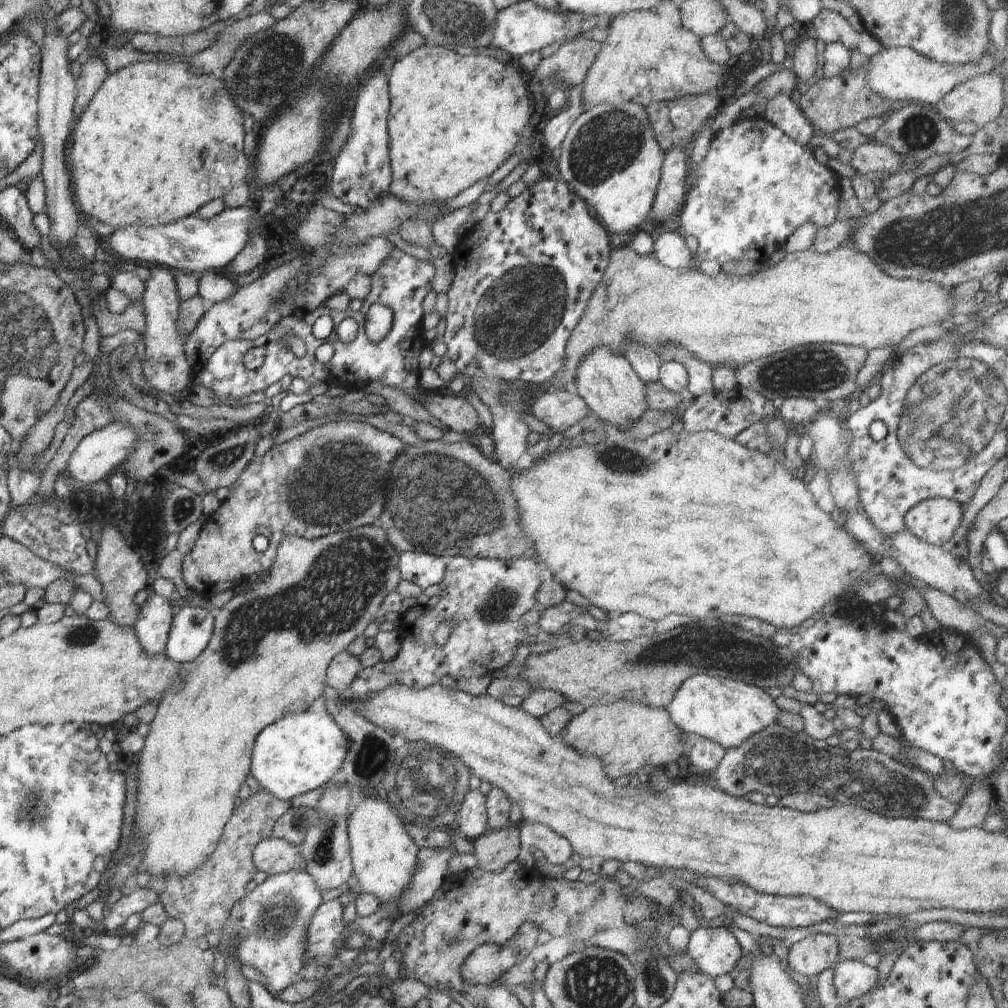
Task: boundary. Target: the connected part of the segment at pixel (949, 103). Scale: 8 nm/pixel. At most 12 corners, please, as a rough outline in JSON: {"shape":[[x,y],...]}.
{"shape":[[980,74],[936,105],[952,125],[982,128],[1005,108],[1004,77]]}

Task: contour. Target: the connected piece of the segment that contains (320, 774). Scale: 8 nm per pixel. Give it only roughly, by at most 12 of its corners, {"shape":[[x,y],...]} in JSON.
{"shape":[[305,710],[256,737],[249,772],[277,799],[326,784],[347,738]]}

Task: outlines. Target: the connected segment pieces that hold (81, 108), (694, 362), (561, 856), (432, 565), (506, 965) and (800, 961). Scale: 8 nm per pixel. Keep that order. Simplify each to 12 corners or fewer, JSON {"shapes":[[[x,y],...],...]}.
{"shapes":[[[91,58],[75,82],[75,121],[107,76],[104,62]],[[665,347],[662,360],[674,359],[689,374],[689,397],[712,391],[711,365],[684,347]],[[538,823],[516,826],[523,846],[550,864],[571,864],[567,838]],[[402,552],[401,578],[422,590],[440,584],[446,559]],[[524,923],[503,945],[477,946],[460,967],[490,985],[530,955],[541,930]],[[807,936],[786,959],[798,974],[816,979],[840,962],[837,938]]]}

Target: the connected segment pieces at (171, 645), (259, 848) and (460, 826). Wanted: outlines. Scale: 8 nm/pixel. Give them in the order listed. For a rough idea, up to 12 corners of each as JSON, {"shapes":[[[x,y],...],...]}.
{"shapes":[[[188,605],[173,616],[165,654],[198,658],[214,613]],[[270,837],[253,848],[267,875],[305,871],[298,847]],[[469,789],[459,820],[447,824],[452,838],[474,842],[489,830],[485,797]]]}

